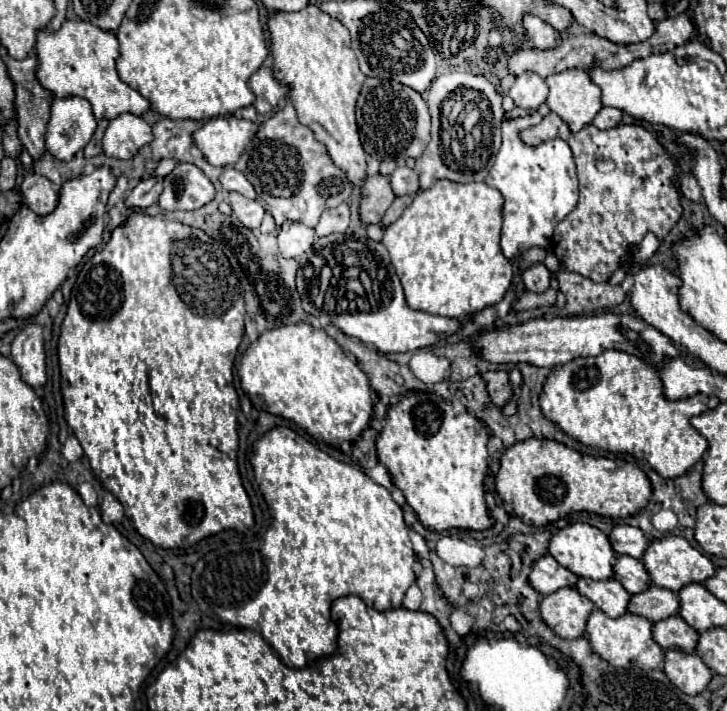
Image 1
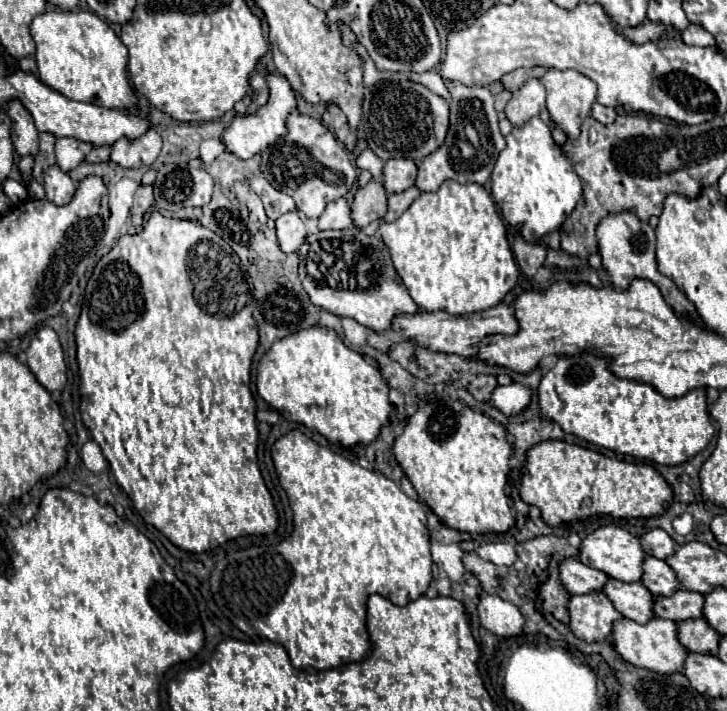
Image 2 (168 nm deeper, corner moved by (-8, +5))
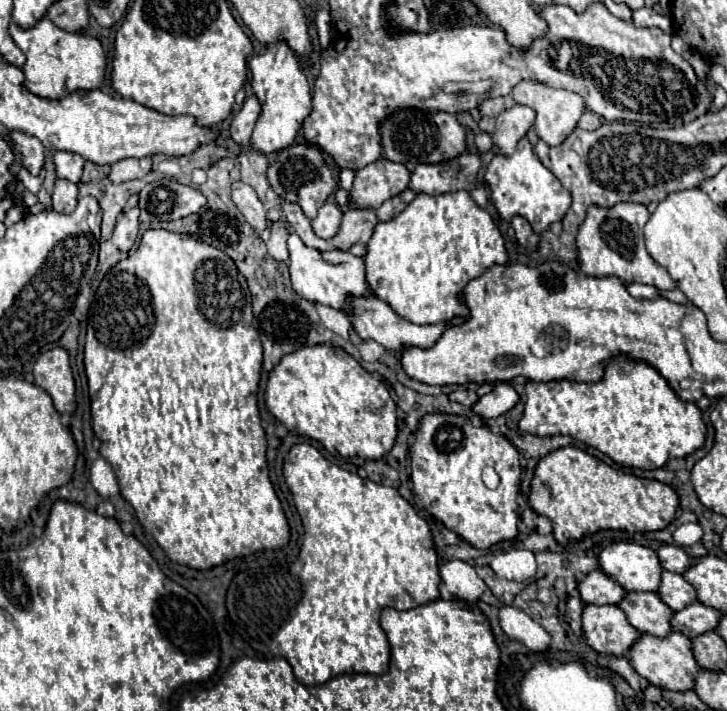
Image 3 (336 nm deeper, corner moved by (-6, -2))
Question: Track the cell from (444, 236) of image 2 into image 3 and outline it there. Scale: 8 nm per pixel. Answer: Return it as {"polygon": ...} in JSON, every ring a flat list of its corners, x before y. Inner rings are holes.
{"polygon":[[466,191,442,193,436,197,418,193,416,199,398,217,376,225,374,235,368,241,368,253,364,261,366,279,378,299,384,299,400,317,408,319,410,323,430,325,454,317,468,317,468,305,460,297,466,283,476,279,492,265,506,265,508,251,506,239,492,215,478,207]]}

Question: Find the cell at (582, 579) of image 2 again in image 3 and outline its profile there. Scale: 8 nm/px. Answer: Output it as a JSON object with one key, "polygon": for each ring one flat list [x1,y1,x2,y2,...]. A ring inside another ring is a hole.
{"polygon":[[594,569,584,579,580,579,578,591,584,603,594,603,594,605,606,605,606,603,618,605,626,593,624,587,620,587,616,581,604,575,600,569]]}

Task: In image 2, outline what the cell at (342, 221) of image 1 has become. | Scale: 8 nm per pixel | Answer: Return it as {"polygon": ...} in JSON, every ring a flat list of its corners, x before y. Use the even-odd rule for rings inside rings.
{"polygon":[[338,198,326,206,322,216,318,218,318,228,320,230,344,230,352,226,350,218,350,204,346,198]]}

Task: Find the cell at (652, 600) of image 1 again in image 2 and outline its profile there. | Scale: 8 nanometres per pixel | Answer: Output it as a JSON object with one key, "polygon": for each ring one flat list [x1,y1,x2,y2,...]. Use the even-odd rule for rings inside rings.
{"polygon":[[678,590,672,596,656,596,654,614,658,618,668,618,674,622,700,618,702,616,702,594]]}

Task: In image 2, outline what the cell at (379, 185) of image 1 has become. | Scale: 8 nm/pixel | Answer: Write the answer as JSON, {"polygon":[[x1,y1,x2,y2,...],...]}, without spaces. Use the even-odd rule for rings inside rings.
{"polygon":[[370,182,360,188,352,202,352,220,364,228,372,220,382,220,386,214,386,190,380,182]]}

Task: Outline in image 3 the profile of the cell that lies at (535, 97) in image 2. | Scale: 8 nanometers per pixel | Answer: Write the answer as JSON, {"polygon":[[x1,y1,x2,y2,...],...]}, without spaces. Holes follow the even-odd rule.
{"polygon":[[514,105,508,111,496,117,494,129,494,143,500,147,502,155,512,155,518,141,532,129,536,119,536,111,526,105]]}

